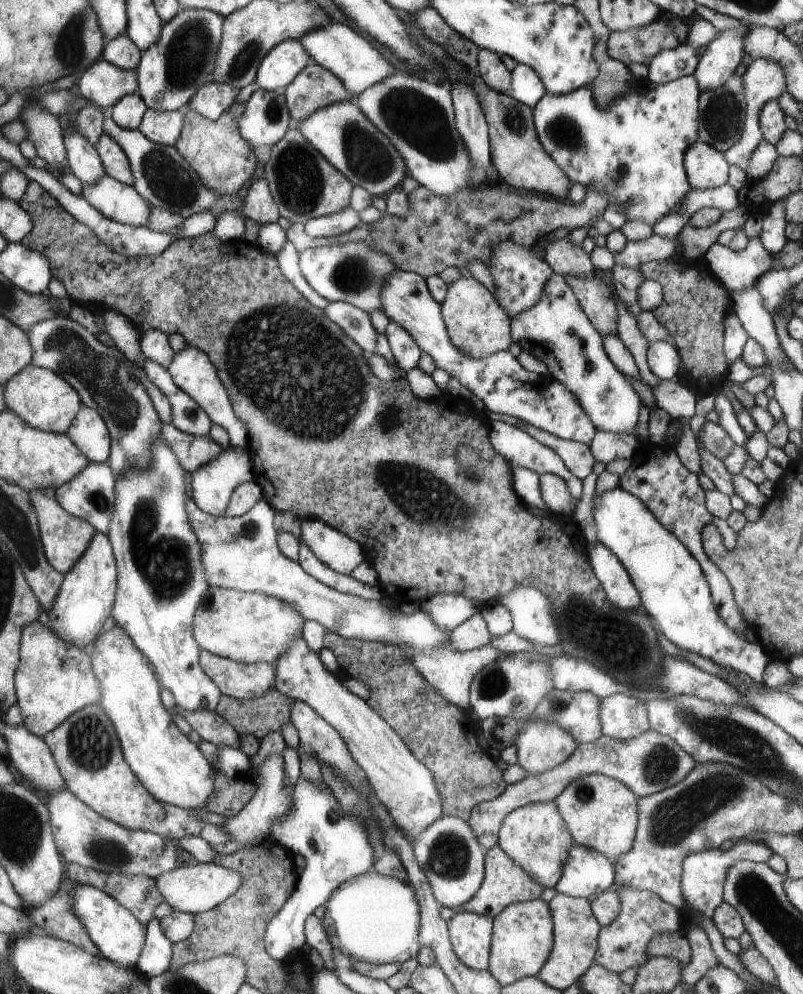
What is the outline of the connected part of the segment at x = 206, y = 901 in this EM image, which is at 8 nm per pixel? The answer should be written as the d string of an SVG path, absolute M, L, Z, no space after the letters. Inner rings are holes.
M198 861L165 872L155 879L160 894L174 912L189 912L190 915L206 912L224 902L240 888L242 882L241 874L234 869Z

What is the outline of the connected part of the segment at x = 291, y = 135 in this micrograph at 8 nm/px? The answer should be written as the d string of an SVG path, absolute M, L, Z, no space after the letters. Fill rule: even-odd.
M292 127L271 148L271 157L264 165L263 178L268 181L279 215L292 223L305 224L316 217L328 216L351 203L354 185L295 127Z

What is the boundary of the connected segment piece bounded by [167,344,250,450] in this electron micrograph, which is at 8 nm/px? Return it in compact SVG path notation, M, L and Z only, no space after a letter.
M187 344L181 351L174 353L172 362L167 366L167 369L171 373L171 379L207 411L213 424L217 424L228 431L229 443L235 447L242 447L248 450L250 432L237 416L226 387L222 384L215 364L212 364L207 352L194 345Z

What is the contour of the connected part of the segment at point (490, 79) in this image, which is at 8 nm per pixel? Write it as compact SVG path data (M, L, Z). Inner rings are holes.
M479 49L477 54L476 72L496 92L508 92L511 87L511 70L503 63L503 58L497 52Z

